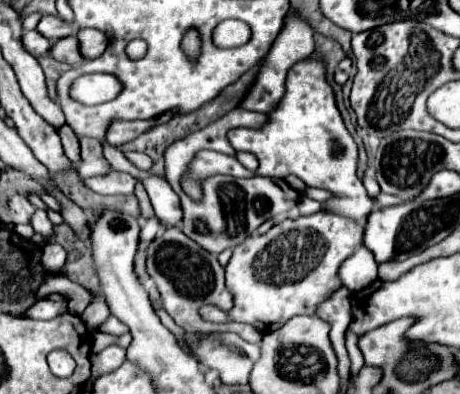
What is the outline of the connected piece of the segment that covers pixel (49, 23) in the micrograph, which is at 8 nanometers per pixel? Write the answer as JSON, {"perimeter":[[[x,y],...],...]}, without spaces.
{"perimeter":[[[41,16],[37,30],[49,40],[59,40],[59,38],[65,38],[65,36],[71,36],[77,32],[71,24],[61,22],[61,18],[57,18],[57,16]]]}

